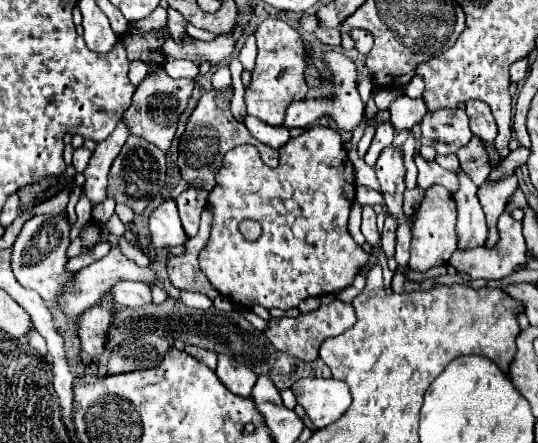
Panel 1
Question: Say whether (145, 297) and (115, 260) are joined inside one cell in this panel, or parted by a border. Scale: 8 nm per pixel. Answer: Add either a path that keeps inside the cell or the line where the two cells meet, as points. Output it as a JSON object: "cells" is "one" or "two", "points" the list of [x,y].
{"cells":"two","points":[[108,293],[108,291],[112,287],[114,287],[115,284],[118,284],[120,282],[142,282],[143,284],[146,284],[147,286],[151,287]]}

